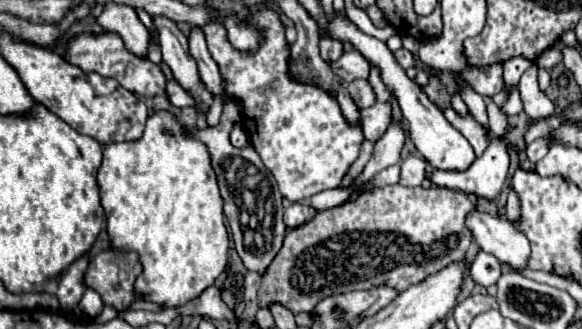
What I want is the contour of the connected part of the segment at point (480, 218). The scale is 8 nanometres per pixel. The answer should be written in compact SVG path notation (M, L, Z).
M473 209L467 213L467 229L479 249L495 255L501 263L509 263L513 269L523 269L529 259L529 241L511 223L491 217L489 213Z

